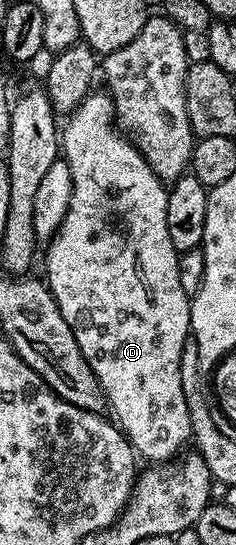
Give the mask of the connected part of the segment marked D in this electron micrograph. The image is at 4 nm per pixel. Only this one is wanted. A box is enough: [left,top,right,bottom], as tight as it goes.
[45,92,191,463]

